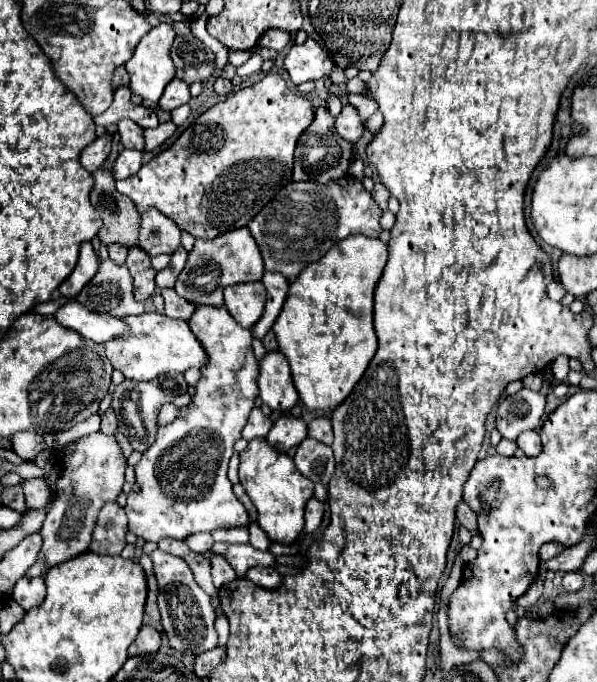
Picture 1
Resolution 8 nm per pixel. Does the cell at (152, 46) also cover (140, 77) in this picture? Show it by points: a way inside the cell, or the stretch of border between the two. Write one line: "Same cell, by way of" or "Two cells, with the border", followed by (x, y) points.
Same cell, by way of (136, 65)

